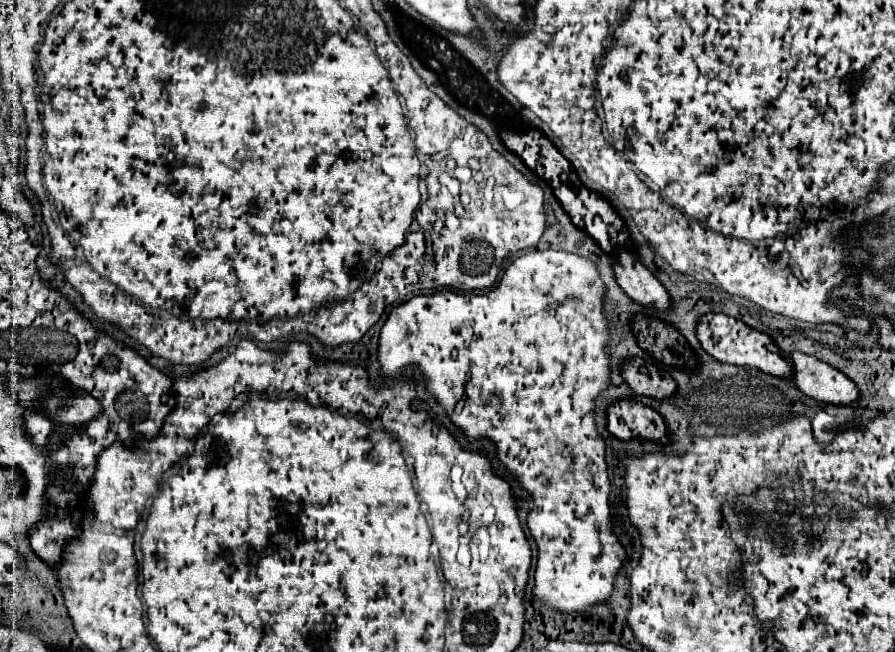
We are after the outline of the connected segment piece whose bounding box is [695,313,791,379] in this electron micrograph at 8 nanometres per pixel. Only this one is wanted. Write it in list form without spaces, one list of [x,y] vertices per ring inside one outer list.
[[[707,313],[697,321],[695,335],[697,335],[701,347],[717,361],[731,363],[731,365],[749,365],[763,373],[791,379],[791,365],[787,365],[787,361],[783,361],[783,353],[773,343],[773,339],[757,329],[751,329],[749,325],[745,325],[739,319],[733,319],[723,313]]]

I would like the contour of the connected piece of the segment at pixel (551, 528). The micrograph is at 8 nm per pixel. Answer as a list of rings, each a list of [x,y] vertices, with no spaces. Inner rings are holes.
[[[553,249],[531,251],[531,253],[517,257],[505,269],[499,285],[483,295],[459,295],[459,293],[451,293],[451,291],[441,291],[435,295],[417,295],[417,297],[409,299],[407,303],[403,303],[391,311],[389,319],[385,321],[385,325],[381,329],[381,339],[379,339],[379,363],[383,367],[383,373],[393,375],[409,363],[419,365],[423,375],[429,381],[429,393],[445,407],[449,419],[453,423],[459,421],[457,425],[467,433],[469,439],[483,435],[489,441],[493,441],[497,447],[497,453],[499,453],[499,461],[507,467],[509,473],[517,475],[521,485],[535,497],[535,503],[539,505],[539,509],[533,509],[527,519],[527,525],[529,525],[533,539],[539,547],[539,565],[535,571],[533,597],[537,603],[545,603],[545,605],[549,605],[553,609],[561,609],[561,611],[585,611],[597,601],[607,601],[613,591],[613,579],[627,557],[623,545],[617,541],[615,533],[611,531],[611,515],[609,515],[609,503],[607,503],[611,485],[609,485],[607,465],[605,465],[605,441],[597,433],[597,427],[593,421],[593,399],[609,387],[609,383],[607,383],[609,359],[605,355],[605,347],[609,343],[609,333],[607,333],[607,319],[603,315],[603,295],[605,295],[603,281],[597,273],[597,267],[589,259],[573,255],[573,253],[565,253],[565,251],[553,251]]]

